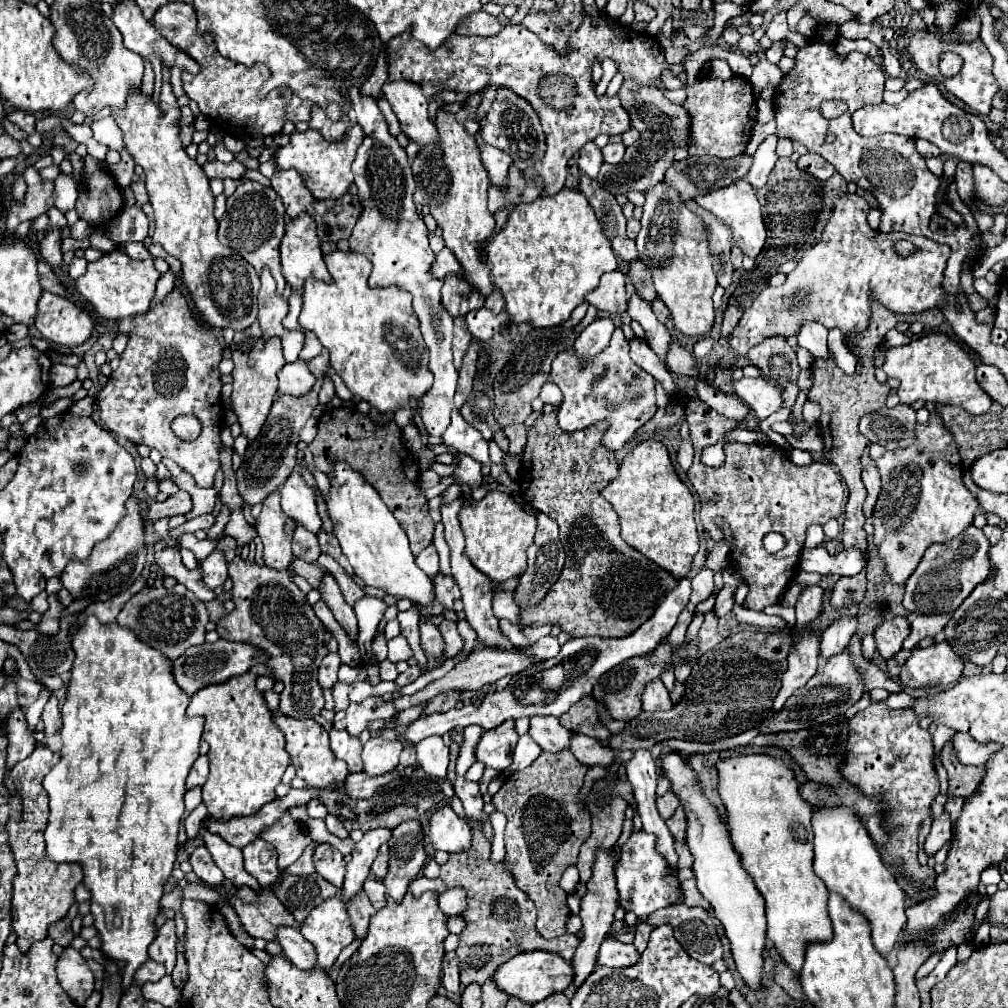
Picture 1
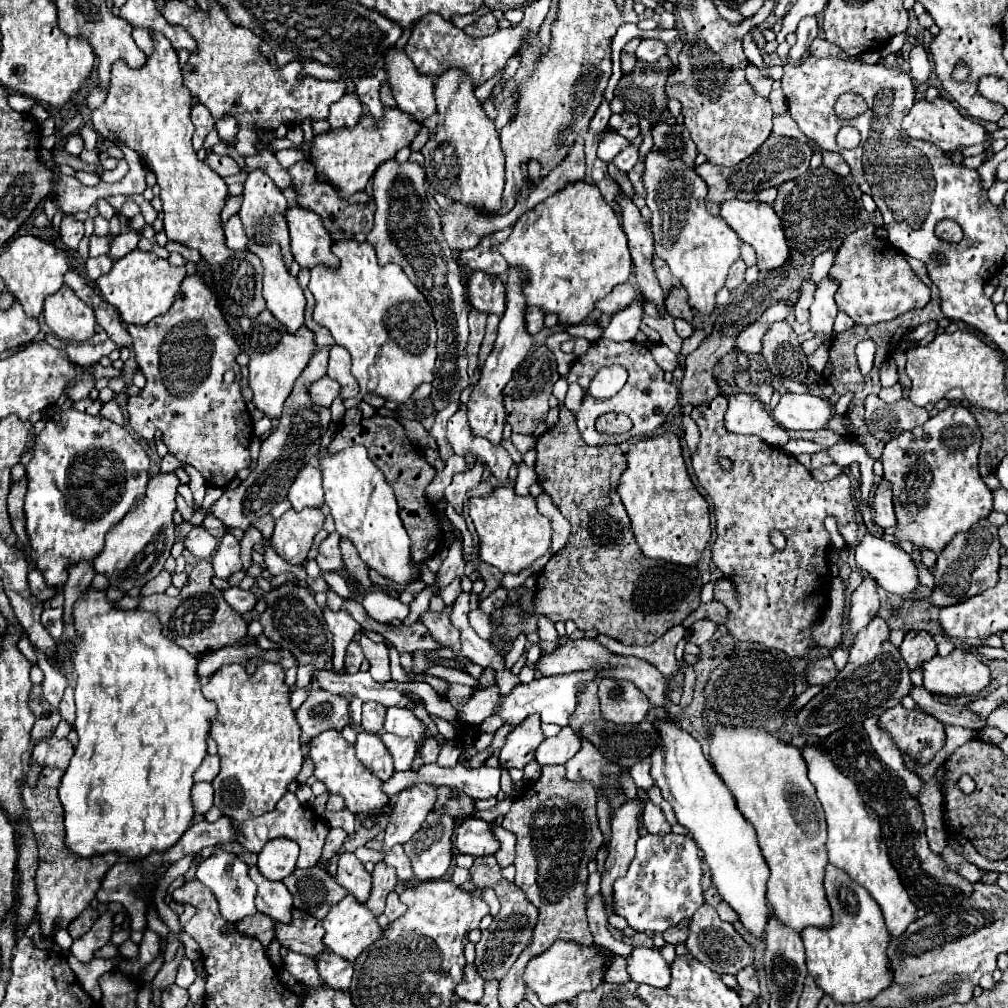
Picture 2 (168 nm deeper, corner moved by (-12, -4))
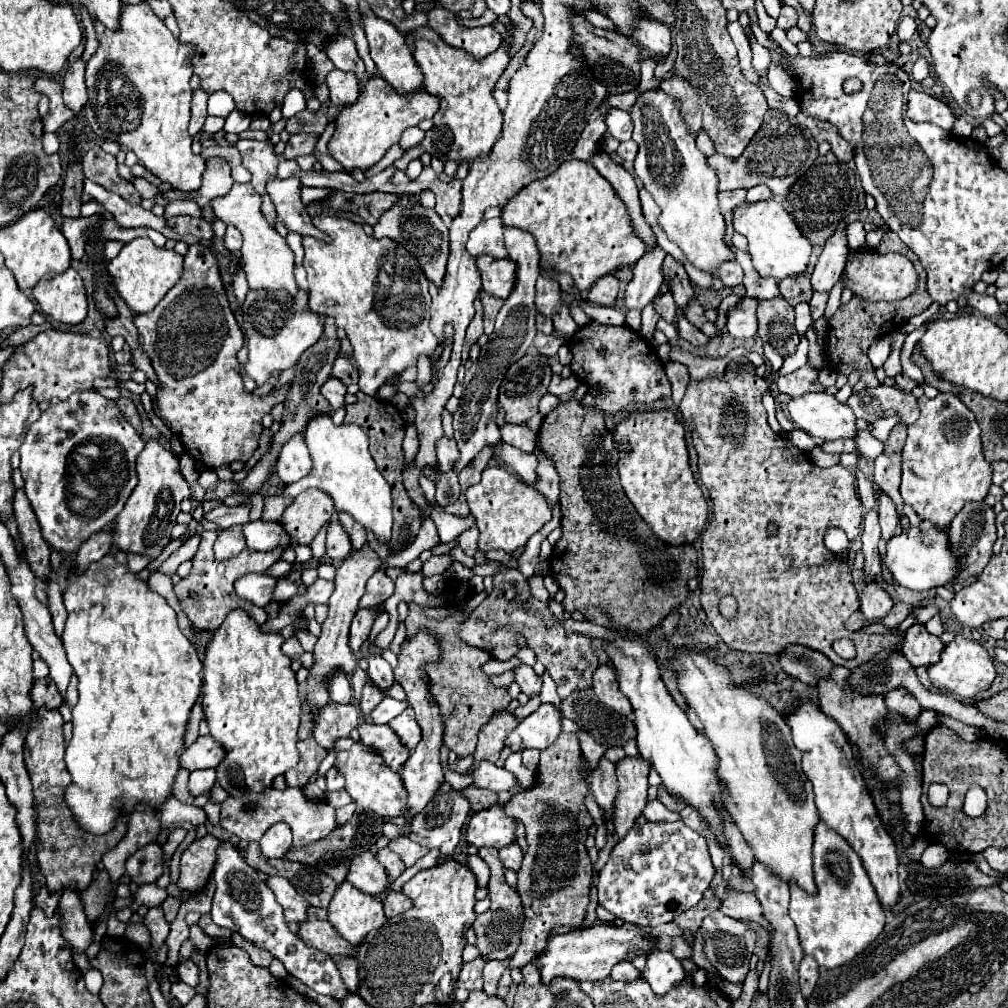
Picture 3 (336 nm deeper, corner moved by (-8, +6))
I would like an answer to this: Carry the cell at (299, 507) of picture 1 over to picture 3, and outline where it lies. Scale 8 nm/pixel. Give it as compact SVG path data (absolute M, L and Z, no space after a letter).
M295 435L291 437L279 451L277 463L275 463L275 471L279 475L279 479L289 485L299 481L301 477L305 477L305 473L309 473L311 467L311 457L305 445L303 435Z

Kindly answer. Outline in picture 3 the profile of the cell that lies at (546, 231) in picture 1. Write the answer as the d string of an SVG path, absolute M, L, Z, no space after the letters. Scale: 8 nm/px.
M579 159L567 161L557 173L521 189L505 205L501 219L509 227L533 233L541 251L541 267L571 273L579 291L589 291L599 277L619 265L633 265L647 251L647 245L635 235L629 211L611 183L591 163Z

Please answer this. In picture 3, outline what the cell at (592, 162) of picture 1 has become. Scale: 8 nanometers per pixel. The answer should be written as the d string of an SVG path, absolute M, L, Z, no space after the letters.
M609 109L605 113L605 123L607 123L607 133L611 133L615 139L619 139L619 141L631 139L633 123L631 123L631 117L627 111Z

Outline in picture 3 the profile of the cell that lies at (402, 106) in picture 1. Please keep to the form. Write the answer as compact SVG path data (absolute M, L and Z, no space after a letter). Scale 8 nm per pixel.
M367 9L363 13L363 29L365 29L367 41L369 41L371 59L375 61L375 65L379 69L379 75L385 81L389 81L397 93L411 93L411 91L421 89L423 75L421 75L421 71L419 71L419 67L413 59L413 53L411 53L411 49L405 41L405 35L401 31L397 31L389 21L379 19L371 9Z

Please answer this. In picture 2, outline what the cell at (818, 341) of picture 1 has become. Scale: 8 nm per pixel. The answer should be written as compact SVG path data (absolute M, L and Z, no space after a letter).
M825 277L823 281L817 283L815 301L811 305L811 317L809 317L811 331L815 335L825 335L825 341L823 341L825 347L831 343L831 339L835 335L835 329L833 329L833 323L837 317L837 305L833 299L835 291L837 291L837 283L831 281L829 277Z

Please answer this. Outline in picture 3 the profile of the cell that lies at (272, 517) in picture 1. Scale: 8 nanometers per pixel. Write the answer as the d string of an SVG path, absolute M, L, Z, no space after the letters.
M309 489L297 495L291 507L283 513L283 529L289 535L295 535L301 545L311 545L315 535L333 519L335 513L337 511L329 493Z

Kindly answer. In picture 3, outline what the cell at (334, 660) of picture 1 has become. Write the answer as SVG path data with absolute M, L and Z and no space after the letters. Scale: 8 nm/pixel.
M381 605L377 607L367 607L367 609L359 609L353 623L351 623L351 639L349 639L349 645L353 649L353 653L357 653L361 649L361 645L367 641L369 633L371 633L371 627L377 619L381 611Z

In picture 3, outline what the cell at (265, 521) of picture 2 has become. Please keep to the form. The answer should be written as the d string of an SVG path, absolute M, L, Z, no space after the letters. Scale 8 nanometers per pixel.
M283 495L266 497L261 519L264 521L279 521L281 513L285 511L285 507L289 503L293 503L291 497L283 497Z

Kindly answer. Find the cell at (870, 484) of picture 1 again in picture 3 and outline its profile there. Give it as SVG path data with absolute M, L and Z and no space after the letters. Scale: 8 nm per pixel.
M881 493L877 503L879 503L877 511L879 511L879 523L881 523L881 537L885 541L889 541L895 535L895 531L897 531L899 515L897 515L895 503L891 501L891 497L887 493Z

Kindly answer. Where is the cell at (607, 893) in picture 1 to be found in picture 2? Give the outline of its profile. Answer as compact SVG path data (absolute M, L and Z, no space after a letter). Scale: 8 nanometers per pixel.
M627 801L625 807L617 809L617 815L611 819L611 841L609 841L609 855L605 861L605 869L601 873L601 899L607 905L613 905L613 883L615 879L623 877L629 869L629 863L635 857L635 843L639 839L639 817L641 805Z

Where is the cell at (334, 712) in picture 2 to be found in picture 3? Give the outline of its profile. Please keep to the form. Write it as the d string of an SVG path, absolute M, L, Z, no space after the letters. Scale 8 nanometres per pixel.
M329 703L325 709L321 709L321 717L317 717L317 725L313 725L313 737L321 747L333 749L335 741L349 737L349 733L357 725L359 725L359 711L355 705Z

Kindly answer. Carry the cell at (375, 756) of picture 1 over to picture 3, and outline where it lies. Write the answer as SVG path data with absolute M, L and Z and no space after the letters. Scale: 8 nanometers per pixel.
M407 705L405 713L397 715L397 719L393 719L389 725L391 725L393 731L401 737L401 741L405 743L407 749L417 747L417 743L421 741L421 727L419 727L419 723L415 721L415 711L413 711L411 705Z

